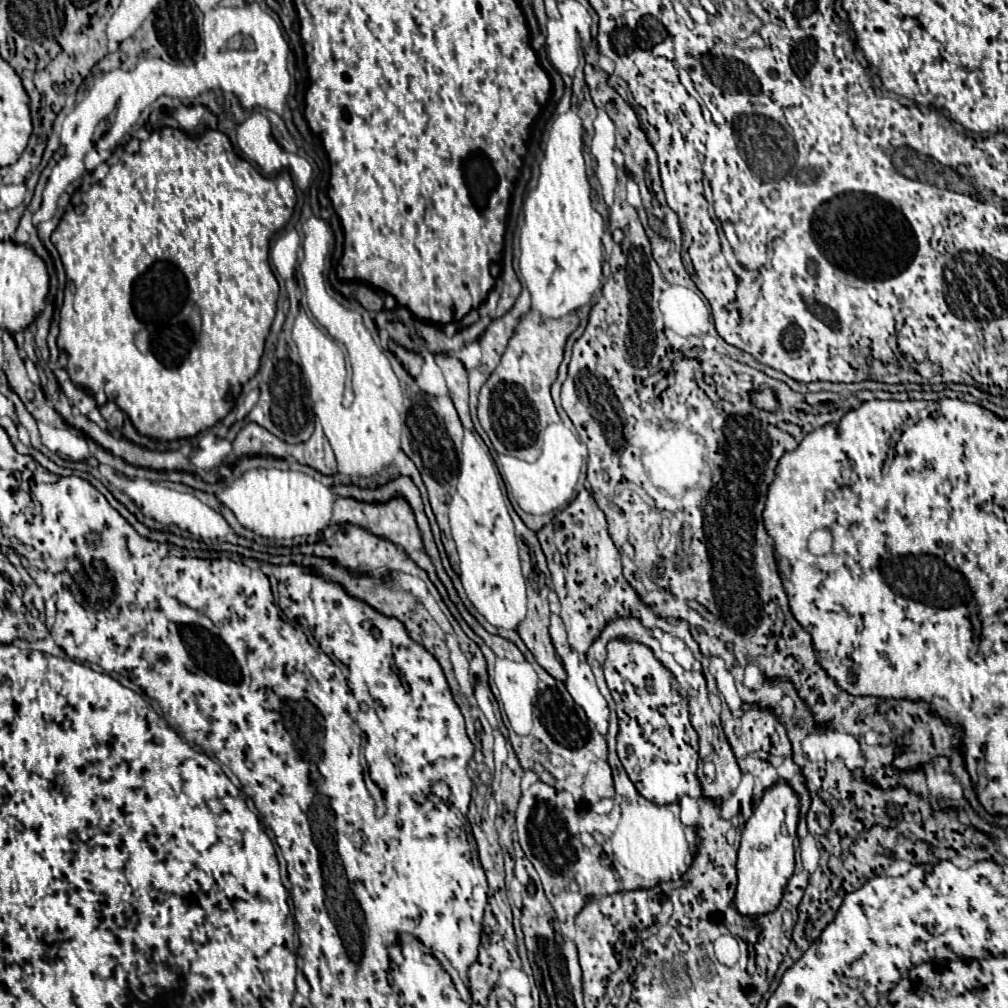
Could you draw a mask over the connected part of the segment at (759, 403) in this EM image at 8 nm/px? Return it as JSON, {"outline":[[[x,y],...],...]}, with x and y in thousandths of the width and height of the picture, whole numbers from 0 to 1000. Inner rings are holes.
{"outline":[[[755,386],[753,390],[745,390],[745,398],[753,406],[760,408],[769,408],[772,404],[772,398],[765,386]]]}

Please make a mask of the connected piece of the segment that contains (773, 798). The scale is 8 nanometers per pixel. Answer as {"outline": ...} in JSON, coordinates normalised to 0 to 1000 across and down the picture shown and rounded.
{"outline":[[[773,775],[763,781],[755,795],[749,797],[747,809],[739,816],[735,826],[735,840],[731,848],[731,886],[729,900],[735,908],[757,908],[769,902],[777,890],[779,878],[787,868],[787,848],[793,816],[793,789],[779,777]]]}

